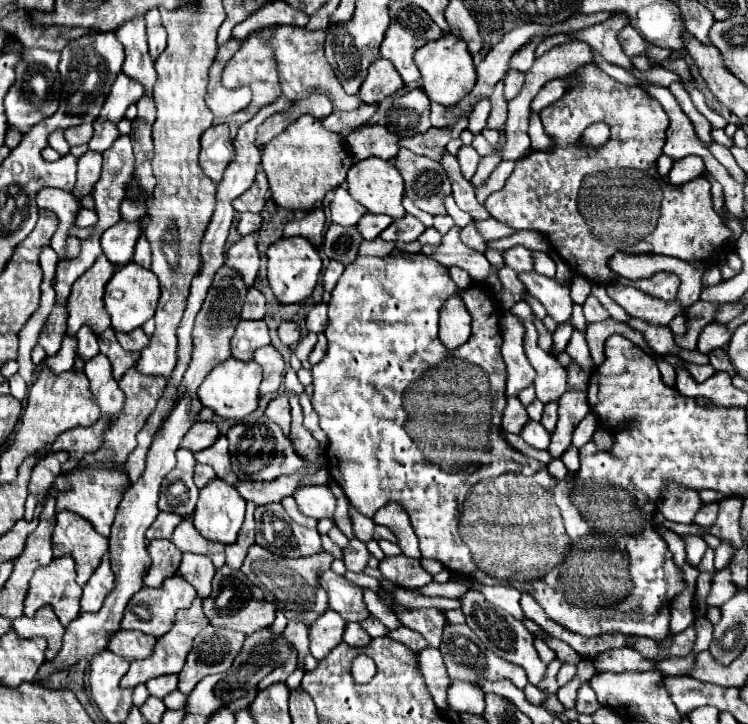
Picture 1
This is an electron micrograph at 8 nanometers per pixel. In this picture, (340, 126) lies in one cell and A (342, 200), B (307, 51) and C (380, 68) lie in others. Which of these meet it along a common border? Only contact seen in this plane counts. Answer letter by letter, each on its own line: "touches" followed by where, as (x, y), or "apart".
A: apart
B: touches (350, 110)
C: touches (372, 103)

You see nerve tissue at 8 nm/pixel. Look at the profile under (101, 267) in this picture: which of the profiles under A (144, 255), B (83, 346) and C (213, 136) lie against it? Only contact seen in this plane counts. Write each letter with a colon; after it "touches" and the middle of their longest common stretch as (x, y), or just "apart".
A: apart
B: touches (87, 327)
C: apart

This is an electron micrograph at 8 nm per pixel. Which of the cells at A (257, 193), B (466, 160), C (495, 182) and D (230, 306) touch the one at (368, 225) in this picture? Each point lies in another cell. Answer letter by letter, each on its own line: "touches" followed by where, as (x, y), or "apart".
A: apart
B: apart
C: apart
D: apart

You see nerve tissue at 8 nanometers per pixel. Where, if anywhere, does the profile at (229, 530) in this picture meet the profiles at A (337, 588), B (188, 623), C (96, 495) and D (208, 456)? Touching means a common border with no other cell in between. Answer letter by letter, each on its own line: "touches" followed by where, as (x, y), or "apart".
A: apart
B: apart
C: apart
D: touches (224, 481)

